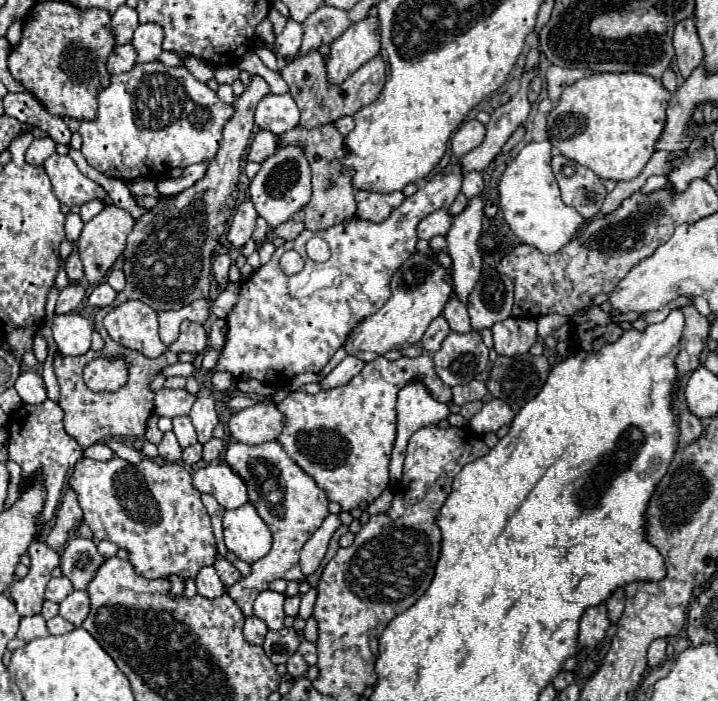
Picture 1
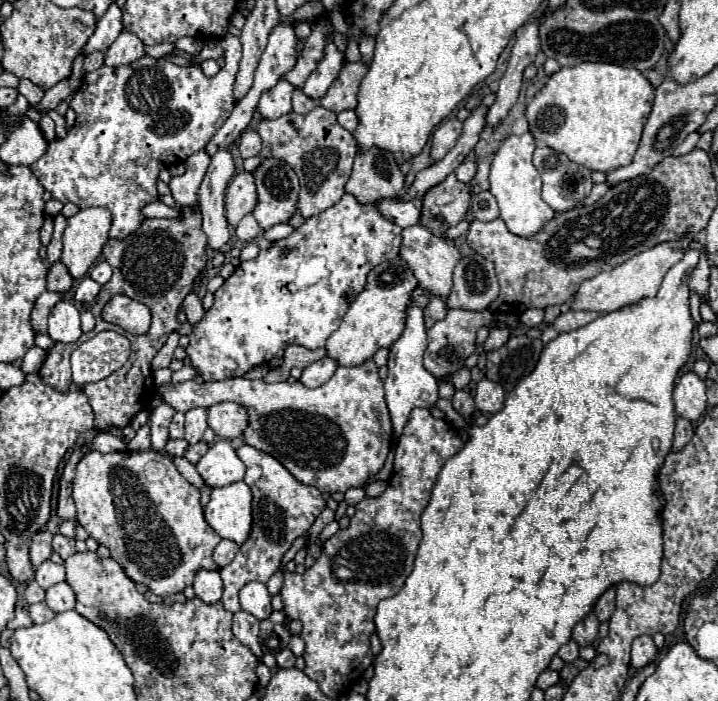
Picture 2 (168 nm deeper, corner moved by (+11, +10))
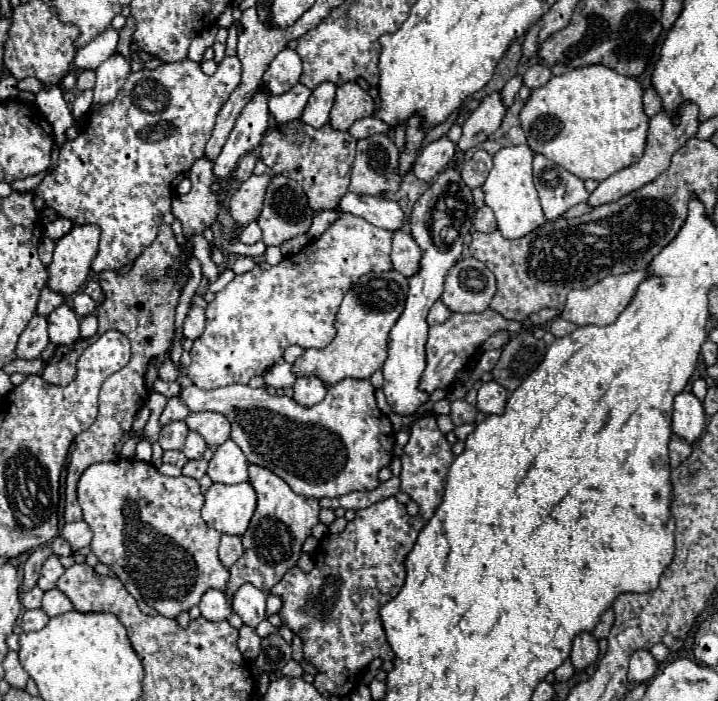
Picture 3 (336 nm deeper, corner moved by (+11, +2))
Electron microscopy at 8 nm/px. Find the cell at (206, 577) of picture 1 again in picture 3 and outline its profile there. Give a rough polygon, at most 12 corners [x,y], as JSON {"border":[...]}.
{"border":[[218,589],[202,595],[200,611],[208,621],[224,621],[232,613]]}

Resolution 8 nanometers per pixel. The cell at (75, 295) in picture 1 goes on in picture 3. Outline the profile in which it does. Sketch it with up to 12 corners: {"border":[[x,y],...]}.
{"border":[[34,315],[18,339],[18,359],[38,359],[48,319]]}

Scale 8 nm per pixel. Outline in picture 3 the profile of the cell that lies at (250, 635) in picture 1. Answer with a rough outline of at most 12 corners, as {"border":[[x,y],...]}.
{"border":[[240,627],[238,649],[248,661],[260,653],[254,627]]}

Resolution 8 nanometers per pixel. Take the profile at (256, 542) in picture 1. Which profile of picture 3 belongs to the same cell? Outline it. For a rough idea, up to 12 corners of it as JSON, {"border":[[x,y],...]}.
{"border":[[250,483],[212,485],[202,519],[244,535],[256,509]]}

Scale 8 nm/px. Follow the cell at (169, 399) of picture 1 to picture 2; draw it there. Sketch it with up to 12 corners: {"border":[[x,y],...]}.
{"border":[[372,359],[316,389],[246,377],[156,387],[182,413],[234,401],[244,443],[326,493],[384,467]]}

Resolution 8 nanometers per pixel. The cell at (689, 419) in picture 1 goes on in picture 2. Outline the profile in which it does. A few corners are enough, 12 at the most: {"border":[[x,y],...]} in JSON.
{"border":[[676,419],[672,451],[684,449],[694,435],[688,419]]}

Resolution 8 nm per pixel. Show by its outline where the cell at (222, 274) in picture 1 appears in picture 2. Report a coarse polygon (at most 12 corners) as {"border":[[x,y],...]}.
{"border":[[220,149],[200,185],[208,245],[230,239],[224,193],[234,177],[232,153]]}

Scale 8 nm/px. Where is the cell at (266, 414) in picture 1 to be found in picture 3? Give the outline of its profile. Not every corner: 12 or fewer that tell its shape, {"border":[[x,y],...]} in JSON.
{"border":[[190,413],[186,425],[210,447],[230,439],[222,413]]}

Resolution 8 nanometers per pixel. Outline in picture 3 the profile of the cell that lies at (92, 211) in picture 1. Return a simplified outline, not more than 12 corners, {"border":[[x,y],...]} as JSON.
{"border":[[64,217],[46,225],[46,237],[58,241],[72,229],[72,221]]}

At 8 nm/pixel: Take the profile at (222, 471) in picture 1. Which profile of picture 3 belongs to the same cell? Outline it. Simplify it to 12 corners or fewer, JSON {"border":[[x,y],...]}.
{"border":[[232,439],[214,451],[212,483],[248,481],[248,461]]}

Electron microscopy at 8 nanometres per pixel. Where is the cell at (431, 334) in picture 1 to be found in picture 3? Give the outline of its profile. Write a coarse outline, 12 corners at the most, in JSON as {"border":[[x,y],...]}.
{"border":[[438,299],[430,313],[428,325],[444,323],[452,311]]}

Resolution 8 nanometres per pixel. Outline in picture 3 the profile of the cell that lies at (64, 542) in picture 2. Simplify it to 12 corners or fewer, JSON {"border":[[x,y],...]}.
{"border":[[64,537],[52,541],[52,551],[58,557],[72,555],[72,547]]}

